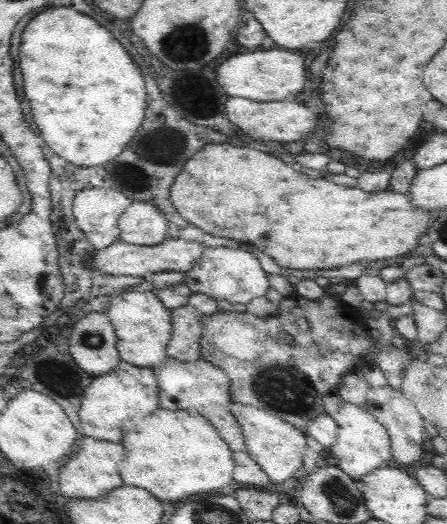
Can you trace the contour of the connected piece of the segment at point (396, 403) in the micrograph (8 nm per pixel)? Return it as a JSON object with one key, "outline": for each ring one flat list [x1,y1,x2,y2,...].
{"outline":[[389,384,384,388,369,389,366,395,367,410,377,422,383,425,389,434,389,446,391,446,392,466,406,465,410,466,418,462,423,457,423,439,427,437,424,430,424,419,417,411,415,405,411,403,404,395,402,390,397,391,389,387]]}

